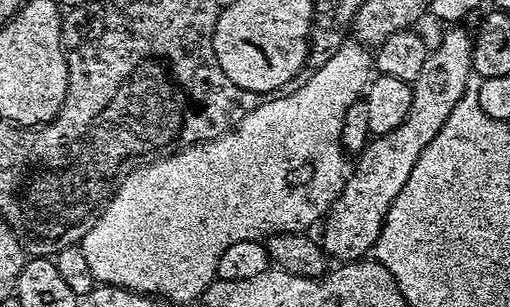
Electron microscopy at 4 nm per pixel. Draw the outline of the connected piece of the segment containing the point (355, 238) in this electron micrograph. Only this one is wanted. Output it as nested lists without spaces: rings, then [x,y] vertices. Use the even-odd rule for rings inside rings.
[[[452,27],[445,32],[441,45],[429,52],[426,63],[412,85],[412,102],[405,119],[392,131],[369,140],[355,158],[356,170],[347,174],[343,189],[332,202],[326,214],[324,246],[329,258],[347,263],[365,256],[373,248],[388,213],[388,204],[405,186],[418,161],[418,155],[430,139],[449,124],[456,104],[468,89],[468,76],[473,76],[473,38],[464,27]]]

